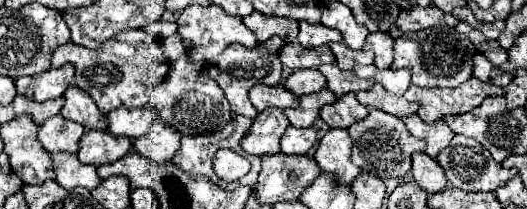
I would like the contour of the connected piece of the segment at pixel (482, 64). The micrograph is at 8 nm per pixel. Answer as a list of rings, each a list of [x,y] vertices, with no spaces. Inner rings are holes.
[[[482,53],[474,55],[474,75],[482,81],[492,81],[494,79],[494,65]]]

